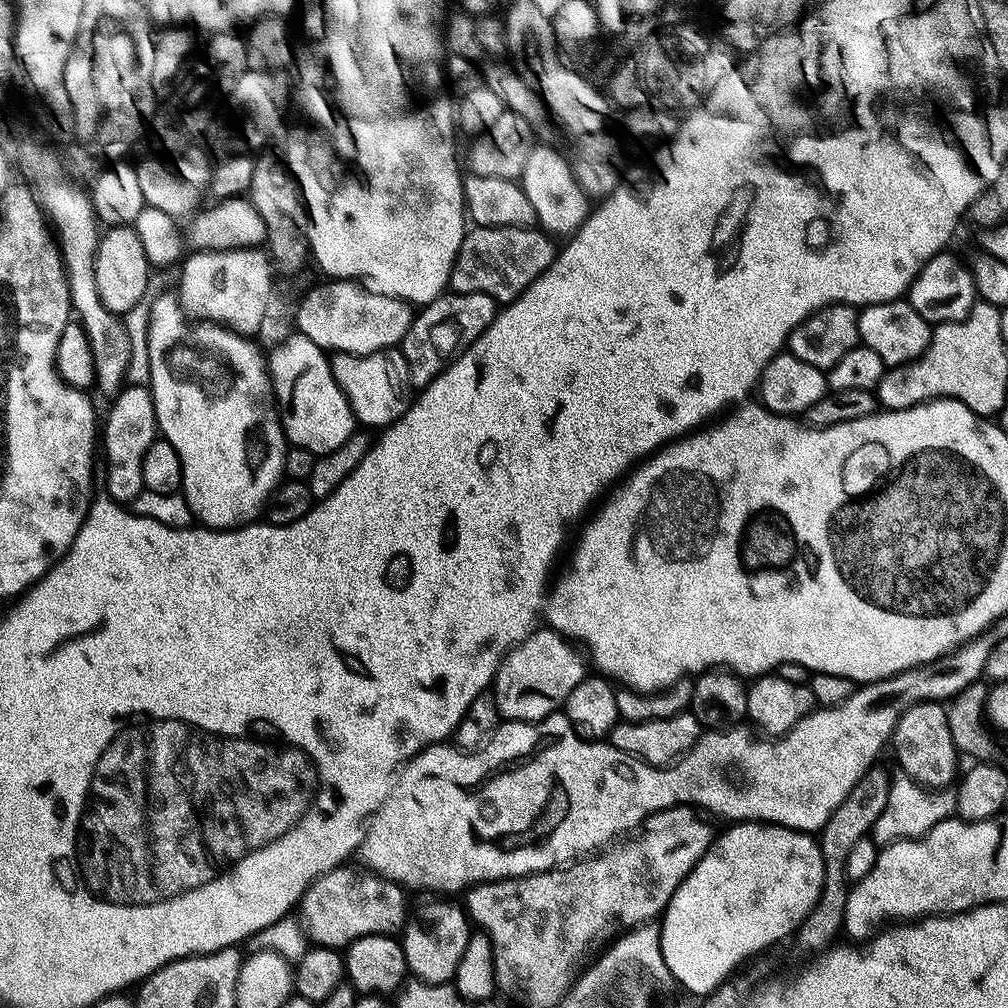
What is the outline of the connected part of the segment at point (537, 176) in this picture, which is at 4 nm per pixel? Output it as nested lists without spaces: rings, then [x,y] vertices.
[[[536,146],[529,151],[526,162],[522,166],[518,183],[531,215],[545,228],[549,237],[564,236],[571,238],[584,225],[584,219],[590,211],[590,200],[577,184],[571,171],[566,167],[566,160],[548,146]]]

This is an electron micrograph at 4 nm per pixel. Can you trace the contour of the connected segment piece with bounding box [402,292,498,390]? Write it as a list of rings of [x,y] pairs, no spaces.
[[[481,292],[442,294],[431,304],[423,305],[409,323],[402,341],[402,351],[408,363],[408,374],[413,385],[423,390],[435,376],[444,371],[446,365],[461,350],[475,342],[480,333],[488,329],[488,323],[497,314],[498,304],[491,296]]]

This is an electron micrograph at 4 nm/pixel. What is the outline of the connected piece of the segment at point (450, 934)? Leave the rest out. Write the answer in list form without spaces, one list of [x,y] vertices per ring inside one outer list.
[[[436,898],[420,913],[407,921],[402,932],[404,956],[407,958],[408,971],[417,981],[425,984],[448,984],[458,970],[458,962],[462,962],[462,954],[466,943],[464,924],[466,912],[459,903],[451,904],[451,899]]]

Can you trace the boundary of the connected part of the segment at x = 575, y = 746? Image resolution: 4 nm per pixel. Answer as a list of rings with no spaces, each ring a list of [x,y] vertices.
[[[981,634],[975,640],[968,640],[960,647],[953,648],[947,656],[941,656],[933,663],[925,664],[919,668],[907,668],[905,672],[899,672],[896,676],[885,676],[883,680],[861,683],[852,691],[845,704],[835,704],[832,708],[817,707],[801,720],[797,720],[796,725],[779,738],[765,738],[753,731],[751,727],[748,729],[744,728],[745,726],[729,726],[723,730],[705,731],[696,739],[696,744],[689,752],[685,752],[679,760],[667,766],[647,764],[646,761],[639,760],[637,756],[629,757],[622,750],[615,748],[611,742],[601,742],[596,738],[588,739],[581,736],[574,725],[568,721],[567,715],[564,714],[553,714],[544,720],[535,722],[504,722],[491,733],[490,738],[485,739],[475,750],[461,750],[456,746],[447,748],[449,745],[441,742],[431,745],[423,752],[413,756],[407,764],[399,769],[394,783],[389,787],[388,796],[380,803],[380,808],[371,817],[363,840],[368,843],[368,852],[372,852],[372,844],[376,844],[376,852],[380,852],[380,869],[376,872],[379,876],[395,880],[397,884],[408,890],[429,888],[430,891],[436,892],[432,894],[452,894],[448,892],[456,892],[459,888],[467,890],[473,884],[486,884],[490,880],[507,880],[510,876],[531,876],[533,872],[550,872],[553,868],[575,862],[611,845],[617,838],[639,829],[648,817],[653,816],[656,812],[661,812],[663,808],[691,806],[697,810],[703,810],[705,813],[717,812],[718,815],[725,816],[728,822],[767,822],[780,824],[783,828],[795,828],[798,832],[816,834],[823,829],[828,819],[838,810],[840,803],[846,799],[852,788],[869,775],[868,767],[875,762],[876,755],[886,748],[898,718],[907,710],[908,705],[917,702],[947,702],[951,700],[954,694],[958,694],[963,688],[970,686],[970,682],[981,679],[985,675],[992,651],[997,647],[997,644],[998,642],[992,637],[992,634]]]

